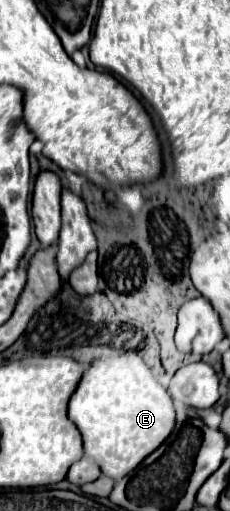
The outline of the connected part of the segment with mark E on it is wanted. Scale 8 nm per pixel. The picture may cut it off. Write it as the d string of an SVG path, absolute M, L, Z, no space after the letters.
M127 351L109 359L99 359L85 371L77 391L69 401L69 419L77 425L77 429L83 435L85 457L93 459L101 467L103 475L117 481L129 475L133 467L139 467L141 459L145 459L145 455L151 455L157 447L161 447L161 443L165 443L165 439L173 433L175 407L171 395L155 381L151 369L143 363L137 351Z

